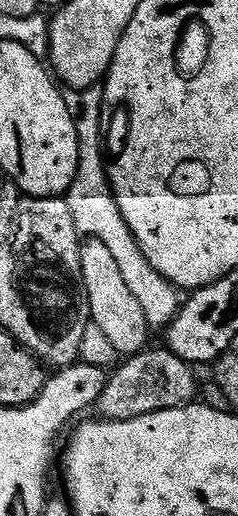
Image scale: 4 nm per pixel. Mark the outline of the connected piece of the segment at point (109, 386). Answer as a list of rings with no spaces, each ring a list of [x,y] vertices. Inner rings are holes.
[[[146,348],[140,354],[126,357],[109,374],[109,382],[103,388],[95,407],[102,419],[135,420],[151,412],[163,412],[171,408],[190,405],[197,394],[197,378],[194,367],[179,360],[167,348]],[[125,362],[125,363],[124,363]]]

